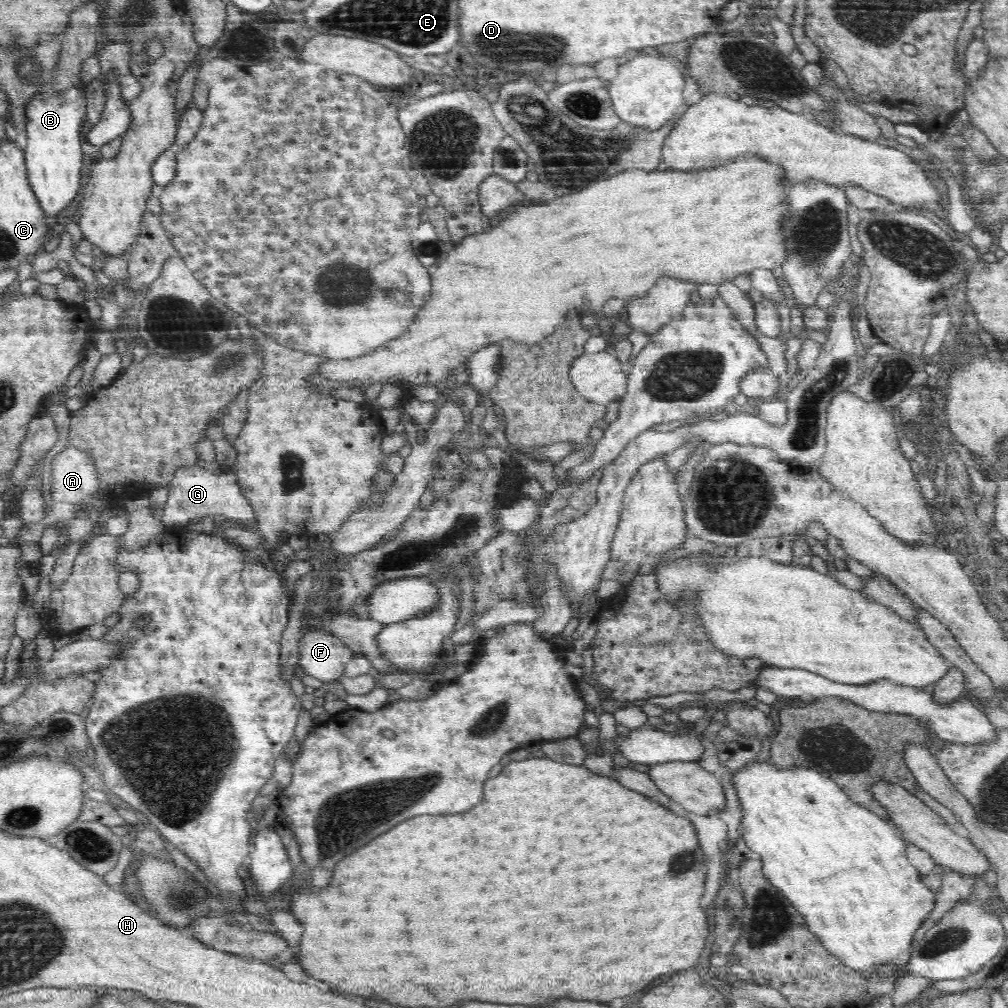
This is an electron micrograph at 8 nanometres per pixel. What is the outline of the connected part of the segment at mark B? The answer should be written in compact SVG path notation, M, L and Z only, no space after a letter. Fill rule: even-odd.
M72 86L60 94L50 94L45 100L40 100L36 94L26 104L25 132L28 144L25 148L25 167L27 177L37 198L39 208L48 214L56 216L64 208L70 206L74 196L82 186L82 166L84 158L80 144L80 127L87 119L87 102L85 91Z

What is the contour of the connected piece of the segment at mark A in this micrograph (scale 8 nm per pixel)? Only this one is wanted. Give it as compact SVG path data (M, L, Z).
M68 445L54 457L50 484L53 502L86 504L98 489L95 465L81 449Z

